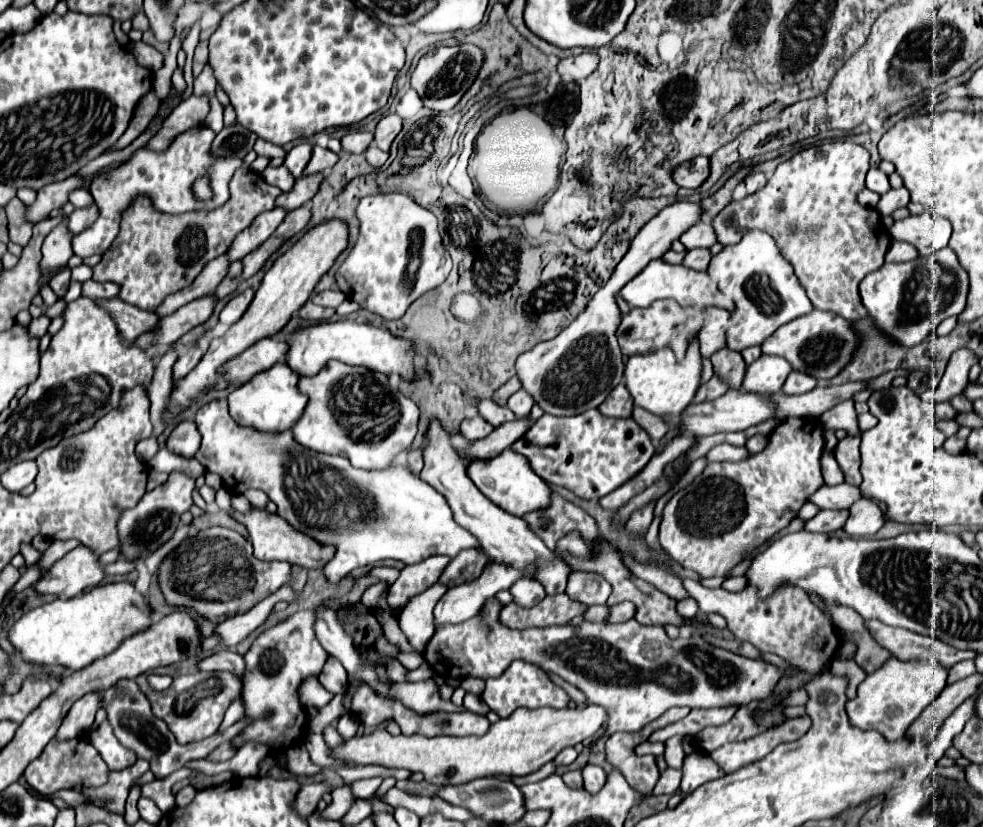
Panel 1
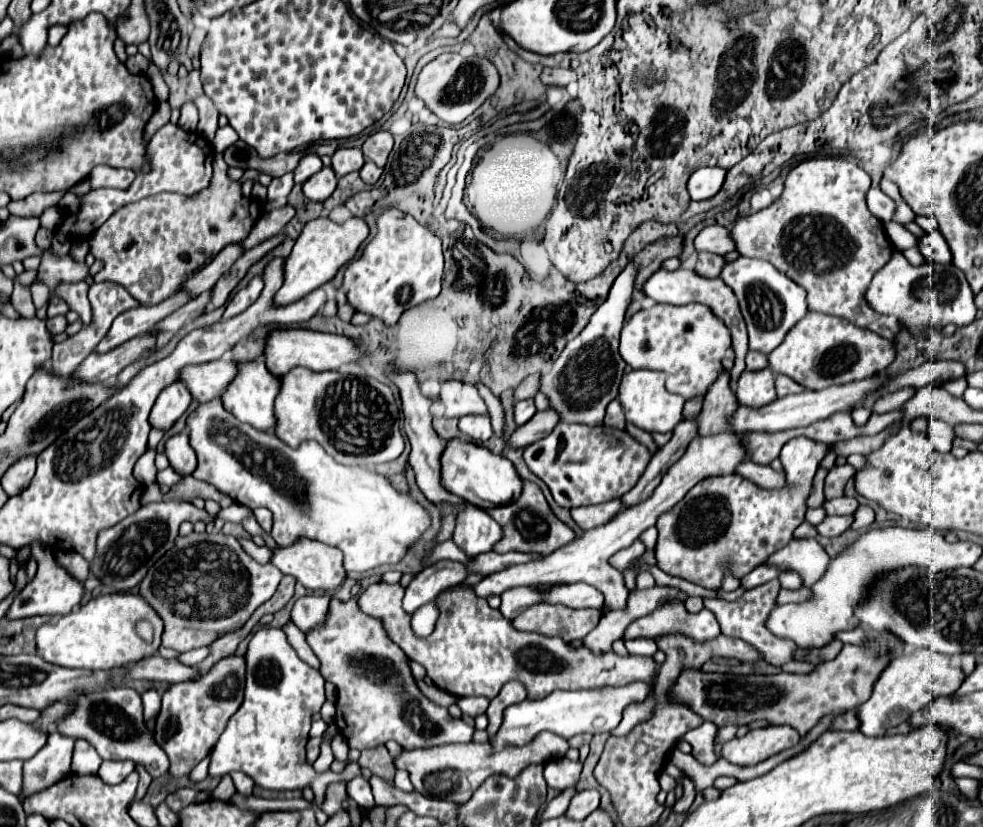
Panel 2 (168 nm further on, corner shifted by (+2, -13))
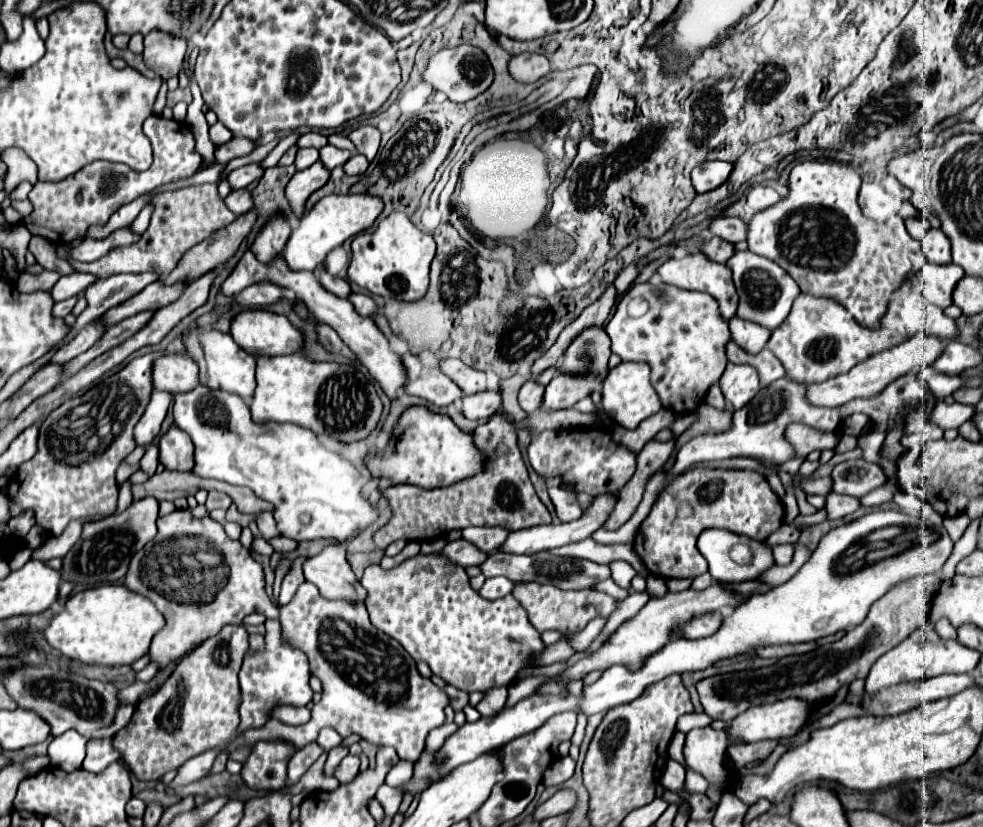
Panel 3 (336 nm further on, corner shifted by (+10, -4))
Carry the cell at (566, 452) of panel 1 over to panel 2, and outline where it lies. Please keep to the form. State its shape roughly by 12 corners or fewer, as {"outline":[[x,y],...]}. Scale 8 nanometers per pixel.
{"outline":[[559,423],[527,467],[571,509],[619,499],[651,453],[627,431]]}

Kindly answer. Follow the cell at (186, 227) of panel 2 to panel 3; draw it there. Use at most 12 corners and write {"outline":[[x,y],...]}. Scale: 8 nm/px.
{"outline":[[217,184],[153,194],[139,242],[95,262],[97,278],[169,276],[189,248],[237,218]]}

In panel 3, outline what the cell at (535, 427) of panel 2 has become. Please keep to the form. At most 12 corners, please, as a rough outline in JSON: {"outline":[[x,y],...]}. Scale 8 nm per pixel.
{"outline":[[557,374],[543,410],[573,408],[601,386],[593,376]]}

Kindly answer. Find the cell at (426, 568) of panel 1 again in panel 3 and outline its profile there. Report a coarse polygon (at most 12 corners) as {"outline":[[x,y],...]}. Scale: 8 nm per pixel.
{"outline":[[467,540],[447,542],[439,552],[461,568],[479,566],[487,554]]}

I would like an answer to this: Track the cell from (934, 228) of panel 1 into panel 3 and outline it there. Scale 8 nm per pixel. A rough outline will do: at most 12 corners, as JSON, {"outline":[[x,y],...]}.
{"outline":[[927,228],[923,252],[933,264],[951,262],[949,238]]}

